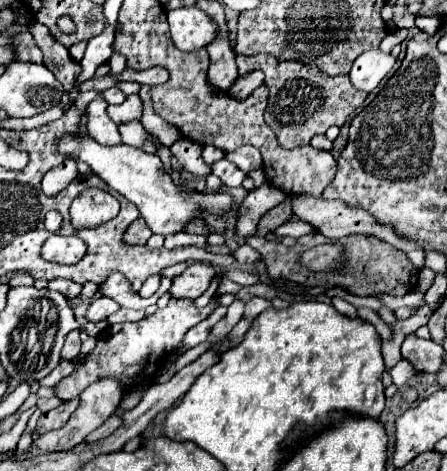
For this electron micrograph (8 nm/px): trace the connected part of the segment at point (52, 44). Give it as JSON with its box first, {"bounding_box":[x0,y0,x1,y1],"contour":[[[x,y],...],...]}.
{"bounding_box":[30,21,80,91],"contour":[[[34,21],[30,25],[30,33],[36,39],[36,45],[42,49],[44,55],[44,65],[56,75],[56,79],[64,85],[64,91],[70,91],[74,87],[76,77],[80,75],[80,63],[72,61],[68,55],[68,49],[60,45],[54,37],[50,37],[48,27]]]}

